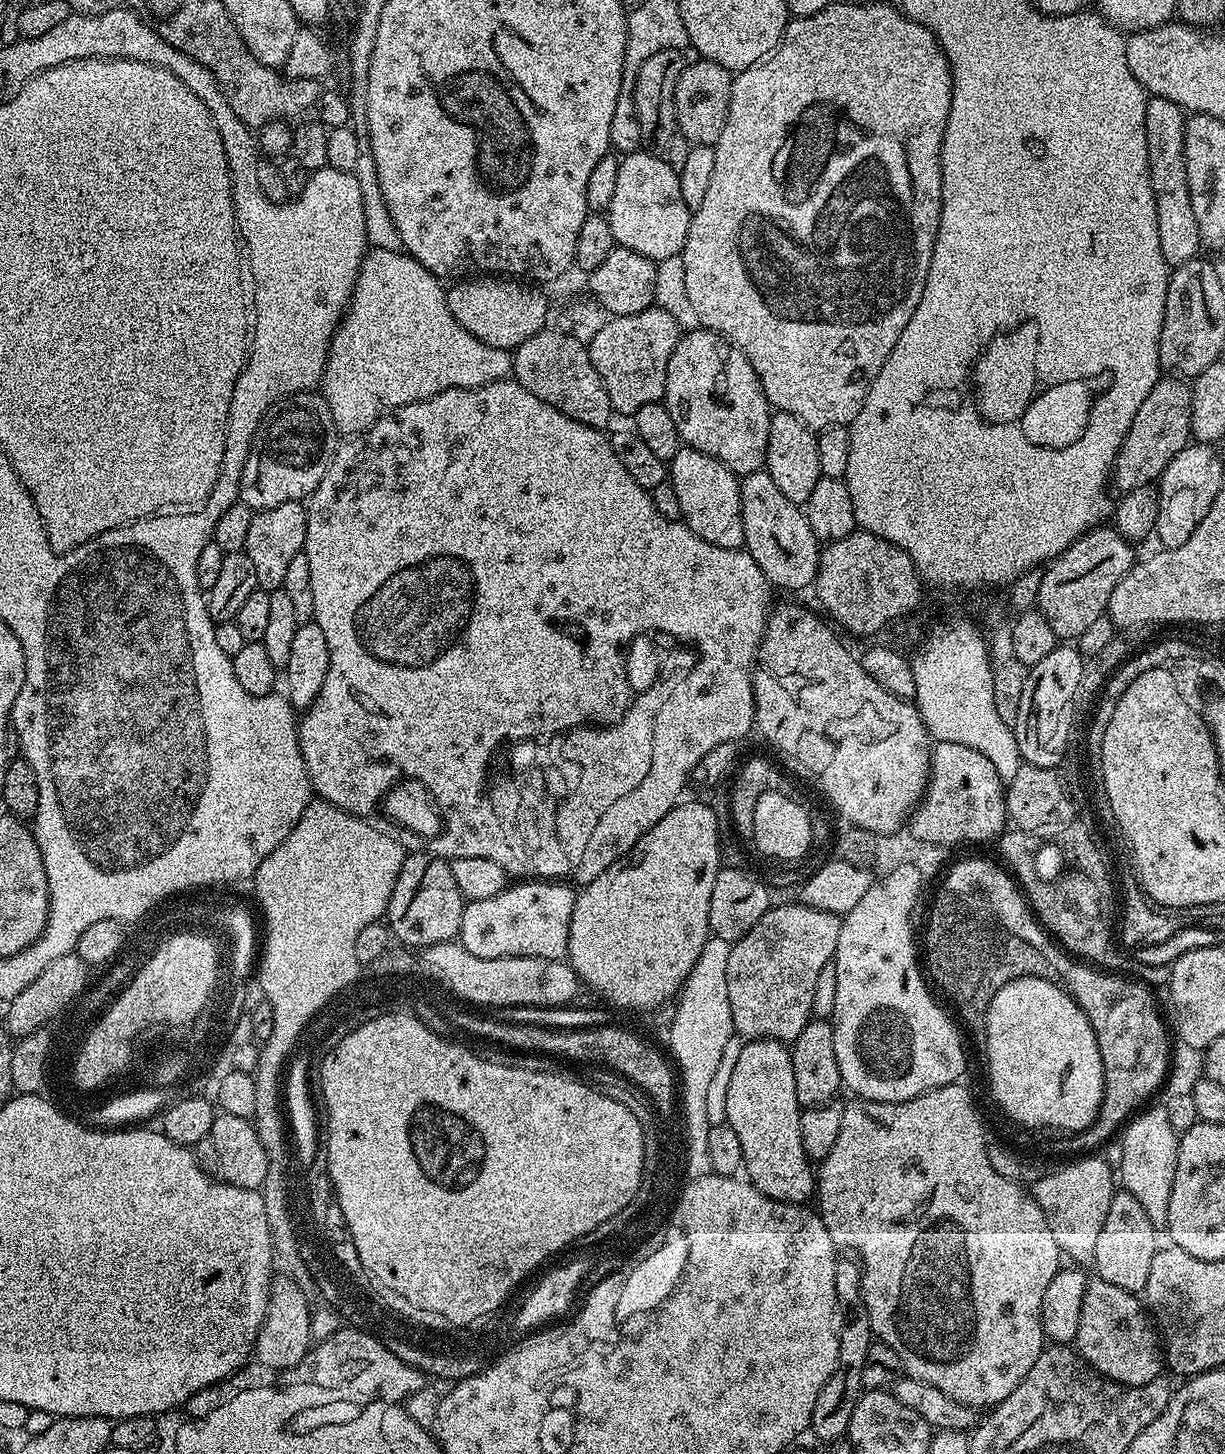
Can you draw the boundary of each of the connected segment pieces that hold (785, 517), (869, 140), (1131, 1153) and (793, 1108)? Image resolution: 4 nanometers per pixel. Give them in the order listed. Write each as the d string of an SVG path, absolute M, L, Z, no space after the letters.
M765 469L754 471L741 477L739 500L742 502L742 524L745 551L754 558L759 568L766 574L773 587L786 590L802 590L815 583L820 563L820 541L810 528L808 515L798 505L783 494Z
M830 2L818 14L809 16L797 16L789 19L788 27L784 29L784 39L779 48L771 56L763 59L760 63L750 66L746 70L735 73L730 94L730 110L726 118L726 126L722 126L722 134L715 144L714 175L710 178L710 186L706 193L706 199L702 206L698 206L692 212L690 230L686 234L686 242L682 253L684 260L684 296L696 315L695 323L699 327L706 328L710 332L716 332L719 336L729 340L734 347L741 352L754 366L754 374L766 394L769 405L775 411L794 414L813 430L823 430L830 427L851 426L854 418L858 418L858 410L866 402L866 394L878 378L886 358L890 358L890 350L894 350L894 342L898 342L898 334L906 330L906 322L910 322L910 314L918 306L918 298L922 298L922 290L926 286L926 274L930 270L930 258L934 254L934 242L940 225L942 214L942 178L940 177L940 143L944 140L946 122L950 118L950 102L952 101L952 71L948 65L946 54L942 46L936 40L936 35L926 26L922 26L919 20L912 20L905 16L899 8L892 7L891 3L884 4L836 4Z
M1163 1106L1152 1107L1137 1111L1123 1125L1122 1135L1119 1137L1121 1140L1118 1184L1123 1191L1138 1198L1142 1210L1146 1210L1146 1218L1150 1218L1153 1226L1158 1230L1164 1230L1168 1227L1170 1190L1174 1190L1174 1170L1178 1166L1180 1136L1170 1124Z
M748 1040L745 1045L728 1072L723 1116L738 1134L738 1142L742 1142L743 1175L770 1198L783 1204L804 1204L813 1199L816 1176L802 1146L802 1109L794 1082L792 1053L778 1040Z

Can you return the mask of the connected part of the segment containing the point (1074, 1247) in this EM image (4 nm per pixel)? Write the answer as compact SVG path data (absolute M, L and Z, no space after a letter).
M1092 1154L1079 1157L1064 1168L1057 1167L1050 1176L1030 1186L1030 1194L1045 1214L1050 1234L1053 1235L1060 1252L1078 1264L1091 1263L1098 1244L1099 1231L1106 1222L1110 1201L1116 1191L1113 1167L1111 1170L1109 1164L1098 1157Z

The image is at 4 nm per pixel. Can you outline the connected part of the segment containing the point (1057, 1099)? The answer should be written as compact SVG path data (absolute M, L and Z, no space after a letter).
M1037 976L1011 980L994 994L982 1028L988 1031L984 1040L988 1047L988 1080L1010 1119L1028 1128L1065 1128L1068 1134L1089 1128L1096 1121L1104 1093L1098 1042L1086 1014L1059 986Z

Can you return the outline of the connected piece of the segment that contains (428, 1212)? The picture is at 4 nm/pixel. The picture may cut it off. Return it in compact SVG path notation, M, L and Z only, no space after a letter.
M400 1016L390 1017L390 1022L368 1024L366 1030L358 1033L358 1038L344 1040L341 1048L332 1048L325 1057L320 1068L320 1092L324 1096L324 1108L328 1111L328 1176L332 1179L331 1191L334 1193L335 1203L340 1205L342 1214L346 1218L348 1232L354 1238L354 1246L358 1250L358 1258L362 1258L362 1266L377 1285L383 1286L389 1293L397 1292L403 1302L412 1305L423 1305L424 1308L436 1308L436 1312L444 1312L444 1316L452 1316L452 1320L472 1320L472 1316L480 1316L480 1312L488 1312L488 1308L496 1308L500 1304L500 1296L509 1299L513 1292L543 1260L551 1258L555 1252L563 1250L567 1244L575 1240L591 1237L596 1228L614 1218L627 1203L636 1195L639 1180L646 1176L646 1155L644 1153L643 1134L645 1125L640 1124L638 1118L631 1113L626 1104L615 1101L614 1098L596 1094L591 1083L571 1080L568 1076L560 1076L559 1071L535 1072L534 1070L518 1070L514 1066L505 1064L472 1064L472 1056L456 1056L456 1048L440 1045L440 1040L430 1038L422 1030L418 1030L415 1022L406 1022Z

